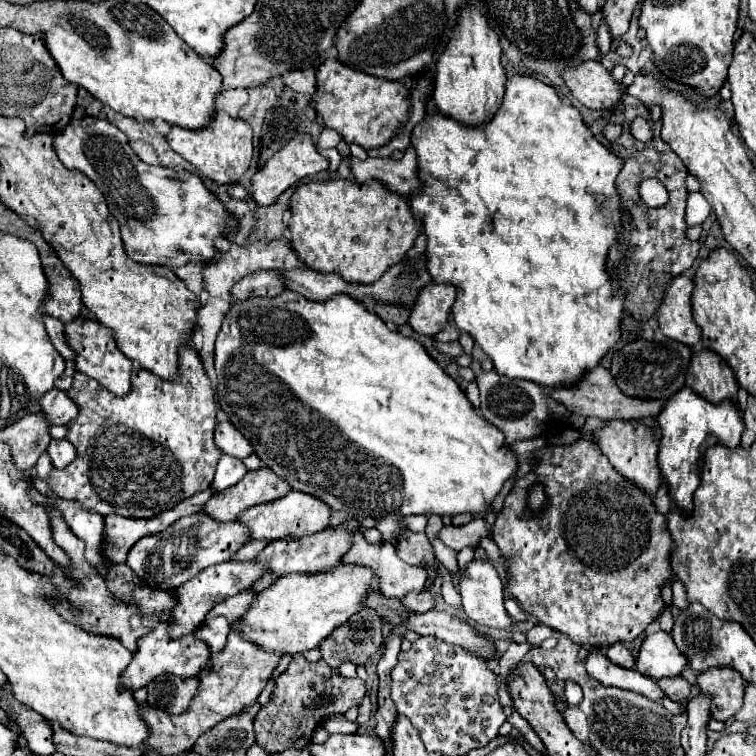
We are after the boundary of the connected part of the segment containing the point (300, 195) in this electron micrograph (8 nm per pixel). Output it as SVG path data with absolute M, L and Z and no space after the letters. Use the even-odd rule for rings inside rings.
M322 180L300 184L290 200L290 244L318 272L340 272L348 282L372 284L390 264L400 262L414 246L422 222L412 216L406 196L390 192L382 182Z

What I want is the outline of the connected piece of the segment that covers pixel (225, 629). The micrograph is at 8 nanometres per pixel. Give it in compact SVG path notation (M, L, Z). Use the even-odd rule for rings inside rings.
M216 616L216 618L206 618L202 628L196 630L196 636L208 642L212 652L220 652L226 644L228 632L230 632L230 622L224 616Z

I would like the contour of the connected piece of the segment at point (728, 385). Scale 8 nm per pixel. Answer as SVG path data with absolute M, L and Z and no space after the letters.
M710 350L694 352L692 366L686 374L686 386L712 404L722 404L724 400L738 402L740 386L732 368Z

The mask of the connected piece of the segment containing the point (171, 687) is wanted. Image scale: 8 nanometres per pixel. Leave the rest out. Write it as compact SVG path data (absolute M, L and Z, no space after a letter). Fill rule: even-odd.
M160 676L154 678L148 688L146 706L164 710L168 714L182 714L188 710L192 698L196 696L200 686L198 678L176 678L176 676Z

